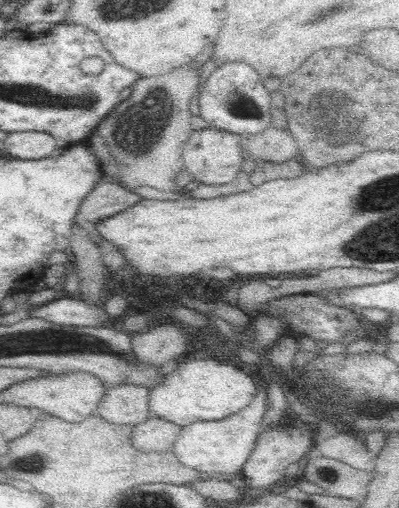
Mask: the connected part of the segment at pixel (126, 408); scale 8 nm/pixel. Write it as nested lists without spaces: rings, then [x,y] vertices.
[[[130,383],[107,386],[96,413],[112,424],[140,424],[152,417],[148,401],[149,390],[144,386]]]

